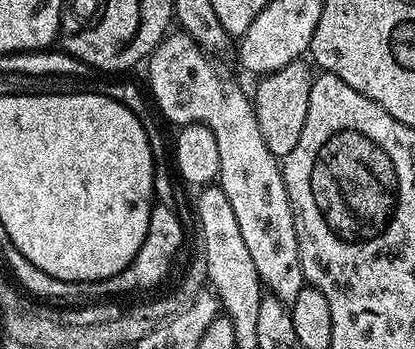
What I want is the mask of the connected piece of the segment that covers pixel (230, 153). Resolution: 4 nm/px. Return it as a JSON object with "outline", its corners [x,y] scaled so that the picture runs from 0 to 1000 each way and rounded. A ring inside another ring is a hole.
{"outline":[[[436,83],[405,92],[390,120],[373,135],[354,175],[359,186],[359,244],[369,278],[395,335],[422,352],[419,361],[492,355],[523,395],[528,456],[528,533],[547,562],[571,625],[590,705],[605,728],[605,745],[619,768],[631,819],[687,871],[716,857],[737,814],[725,771],[723,719],[716,702],[711,625],[694,547],[687,542],[680,476],[670,453],[648,436],[629,370],[619,358],[614,304],[595,275],[561,238],[545,232],[516,169],[482,132],[460,100]]]}

